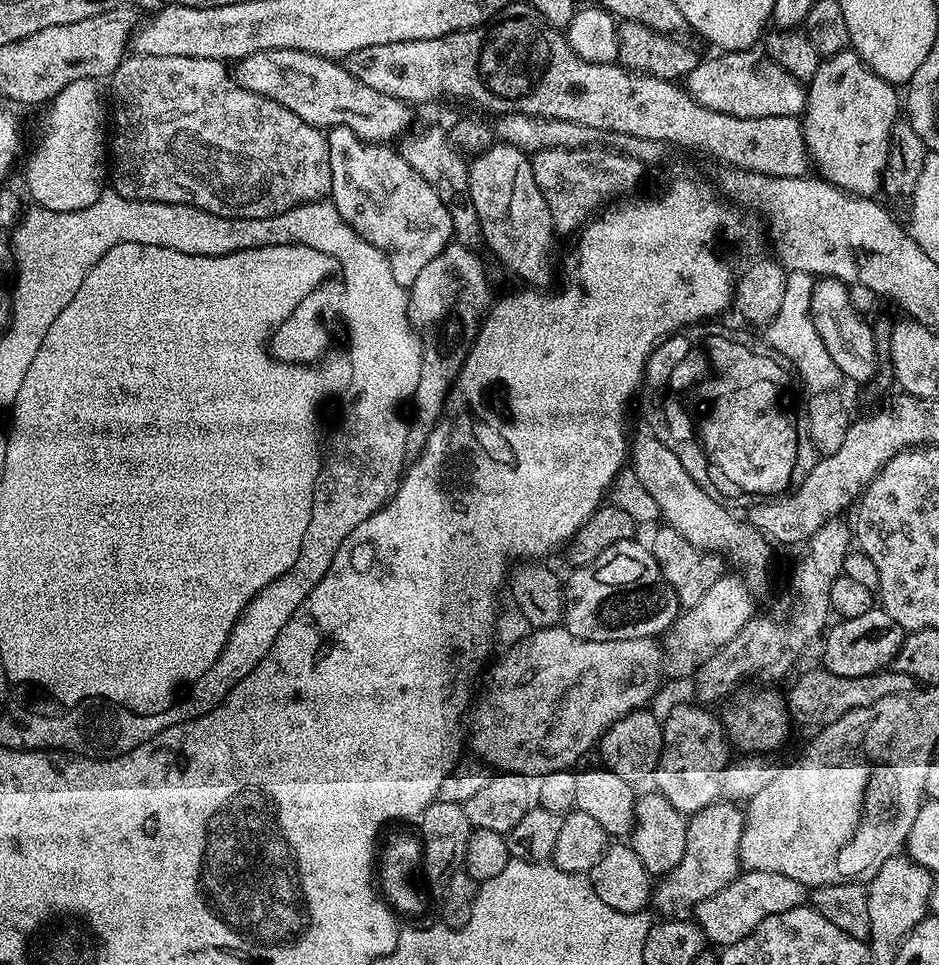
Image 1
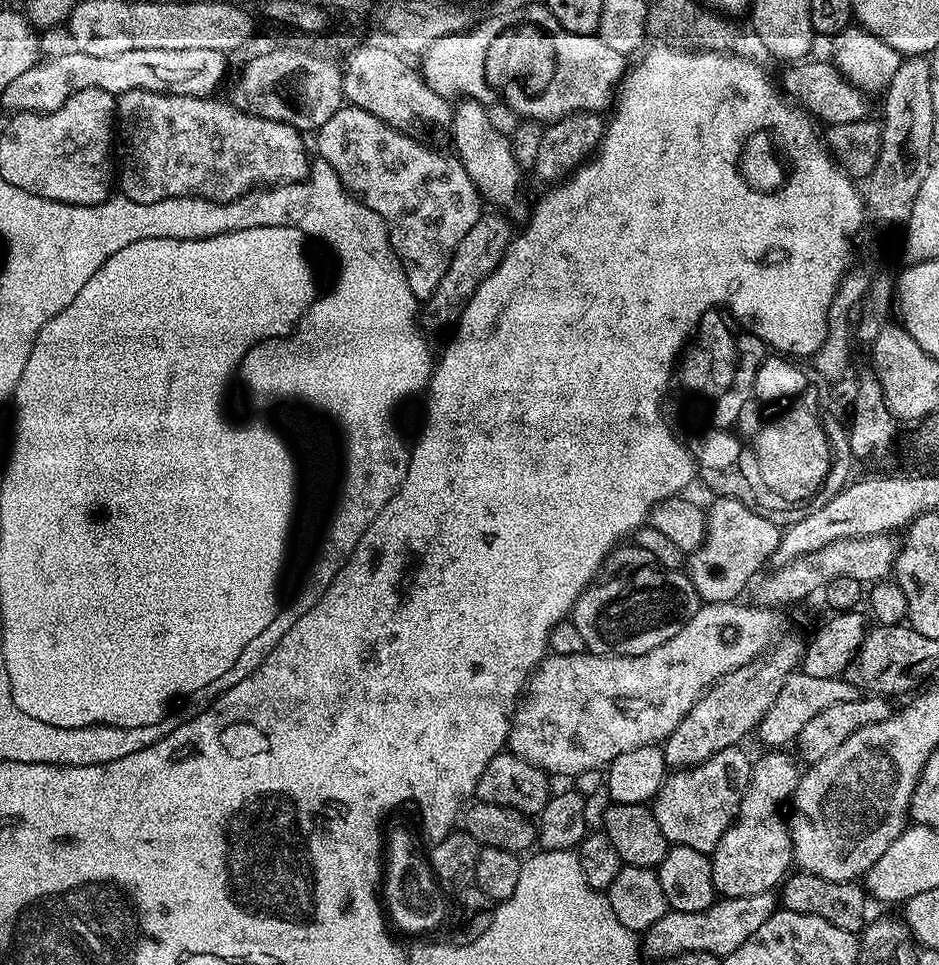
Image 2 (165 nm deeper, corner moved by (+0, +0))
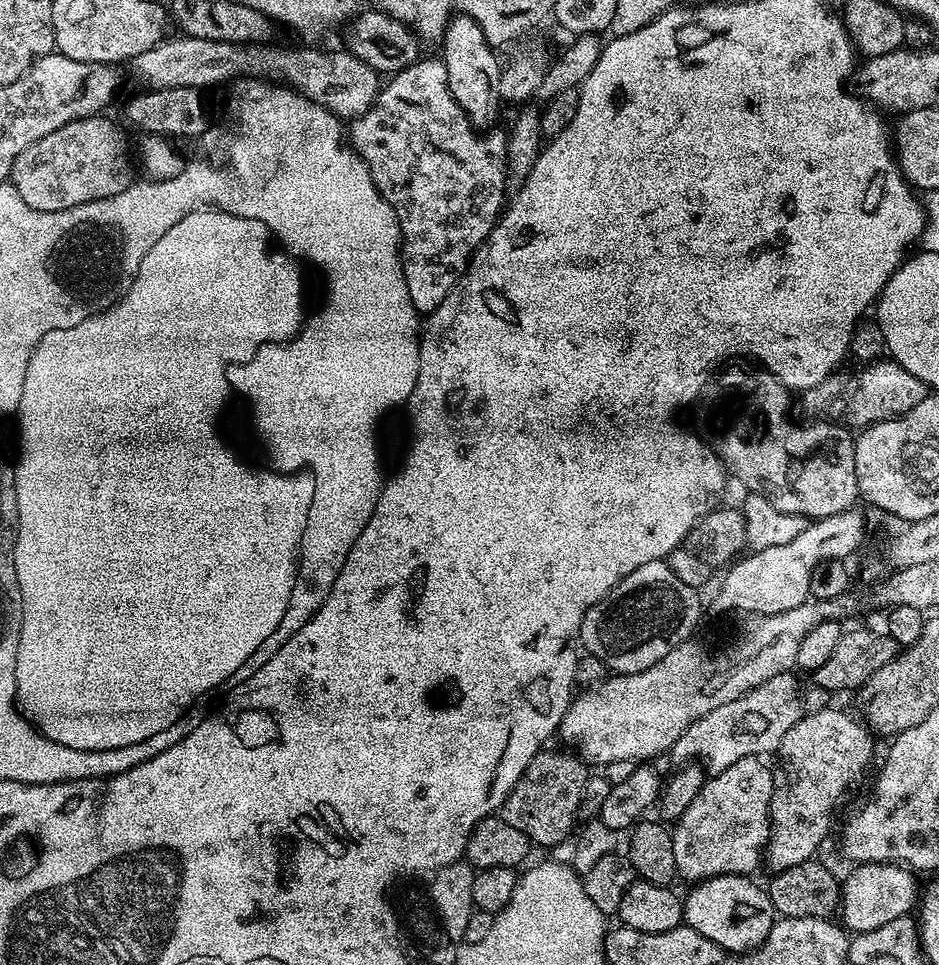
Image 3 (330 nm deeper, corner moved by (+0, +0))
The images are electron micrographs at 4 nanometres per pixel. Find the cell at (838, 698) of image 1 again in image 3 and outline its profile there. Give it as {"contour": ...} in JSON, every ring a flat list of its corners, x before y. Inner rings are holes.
{"contour":[[792,670,778,674,762,682,762,686,751,688,746,695,734,698,734,702,726,702,726,706,718,706,718,710,710,710,698,718,698,722,691,724,682,738,674,742,670,753,673,765,684,766,693,758,699,758,707,771,715,774,747,756,764,758,767,752,775,753,790,729,798,726,802,718,825,707,830,700,829,693,815,682,807,684,795,675,797,673]]}

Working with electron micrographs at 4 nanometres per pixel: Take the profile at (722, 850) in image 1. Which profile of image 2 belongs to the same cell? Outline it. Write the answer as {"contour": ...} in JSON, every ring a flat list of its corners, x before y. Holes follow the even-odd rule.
{"contour":[[784,750,765,753,760,761,752,764,752,782,744,791,740,815,726,834,722,834,716,851,710,856,714,886,724,898,746,898,771,892,789,875,794,864,792,834,788,830,787,819,783,815,780,817,780,807,791,801,802,772,796,769,798,760,795,755,787,756]]}

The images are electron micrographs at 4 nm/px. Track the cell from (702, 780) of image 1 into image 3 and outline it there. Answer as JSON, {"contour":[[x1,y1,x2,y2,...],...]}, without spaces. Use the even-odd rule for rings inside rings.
{"contour":[[747,756,734,762,726,770,715,773,705,779,702,790,690,806,686,806,686,814,675,821,671,829,674,842,674,862,679,879,687,882,709,880,711,876,747,876,755,873,755,868,762,864,762,853,768,842,768,807,772,797,772,768,764,765,765,761,758,756]]}

